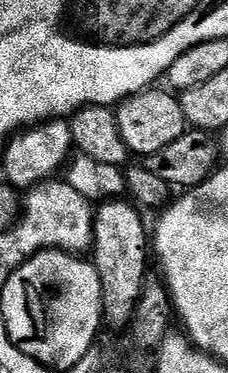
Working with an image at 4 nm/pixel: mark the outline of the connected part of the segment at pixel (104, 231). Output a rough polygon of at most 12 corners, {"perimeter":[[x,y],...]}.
{"perimeter":[[130,199],[95,208],[103,319],[126,326],[149,275],[149,228]]}

